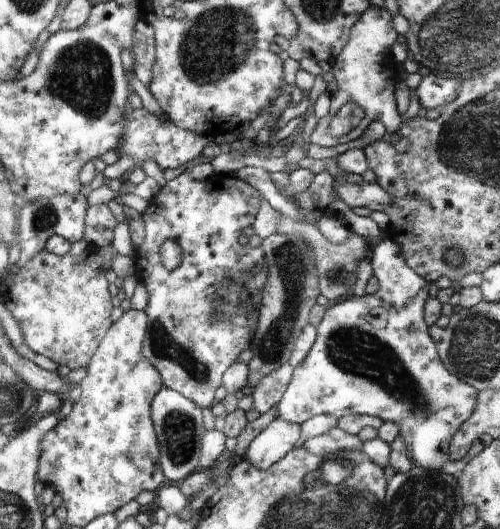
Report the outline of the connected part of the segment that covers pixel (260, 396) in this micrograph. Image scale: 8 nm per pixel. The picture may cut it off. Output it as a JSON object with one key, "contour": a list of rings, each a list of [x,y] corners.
{"contour":[[[287,362],[273,369],[269,374],[262,376],[251,396],[254,400],[254,409],[262,415],[281,400],[287,385],[291,382],[294,368]]]}

